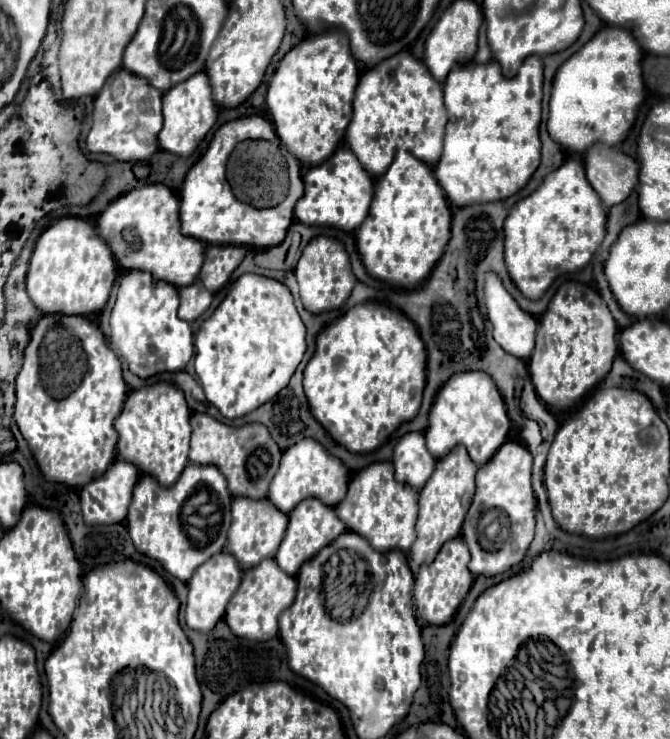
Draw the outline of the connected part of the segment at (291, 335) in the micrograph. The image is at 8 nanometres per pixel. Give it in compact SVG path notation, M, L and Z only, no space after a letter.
M245 273L229 287L227 297L217 311L201 323L195 335L195 373L207 401L215 405L225 419L237 419L255 411L255 407L261 407L267 399L273 399L283 387L287 387L303 359L303 353L305 325L295 309L289 289L275 279Z

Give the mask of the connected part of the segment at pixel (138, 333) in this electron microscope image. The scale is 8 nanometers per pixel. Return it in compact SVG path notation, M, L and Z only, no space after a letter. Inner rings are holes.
M127 271L121 277L117 303L111 313L111 349L127 361L129 371L141 379L157 373L183 371L193 357L193 331L179 319L179 291L159 283L151 273Z

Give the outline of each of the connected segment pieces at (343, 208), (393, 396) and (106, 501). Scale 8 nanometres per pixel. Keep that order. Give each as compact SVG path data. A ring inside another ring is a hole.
M347 147L337 149L327 163L311 167L309 173L303 175L303 183L305 195L299 199L295 207L295 219L303 225L321 225L341 231L355 231L369 215L375 181L369 177L369 173L361 167L357 157Z
M363 303L349 309L341 319L323 329L317 337L317 349L303 373L303 387L315 421L351 453L377 451L391 433L405 421L411 421L421 405L425 387L425 347L417 327L397 309L383 303Z
M115 461L101 477L93 479L81 489L81 511L83 511L83 521L87 525L113 525L121 523L127 517L127 509L131 503L131 493L133 487L139 479L139 471L135 465L127 461Z

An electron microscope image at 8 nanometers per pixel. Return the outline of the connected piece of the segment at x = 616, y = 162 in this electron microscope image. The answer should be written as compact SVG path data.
M593 145L585 155L587 179L605 207L623 203L637 187L639 165L619 149Z

